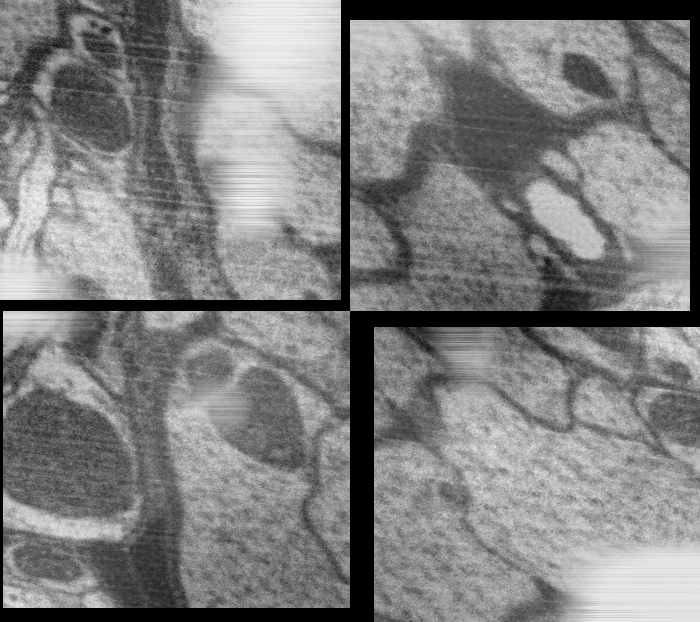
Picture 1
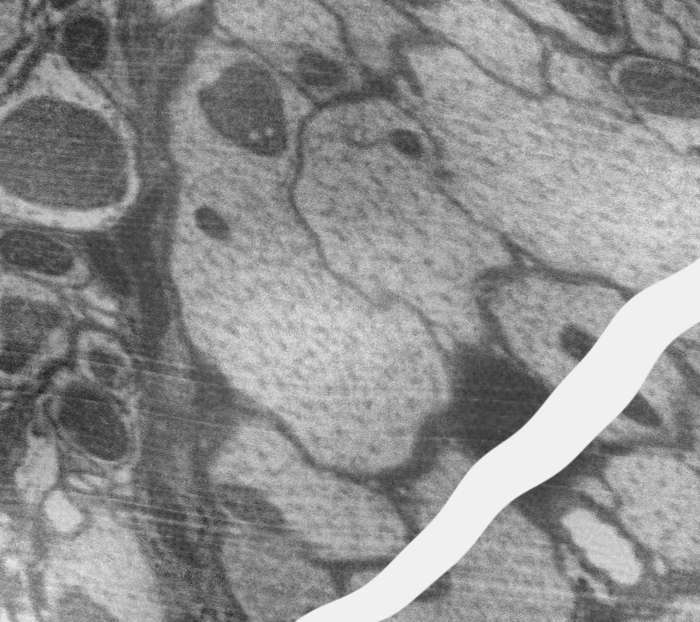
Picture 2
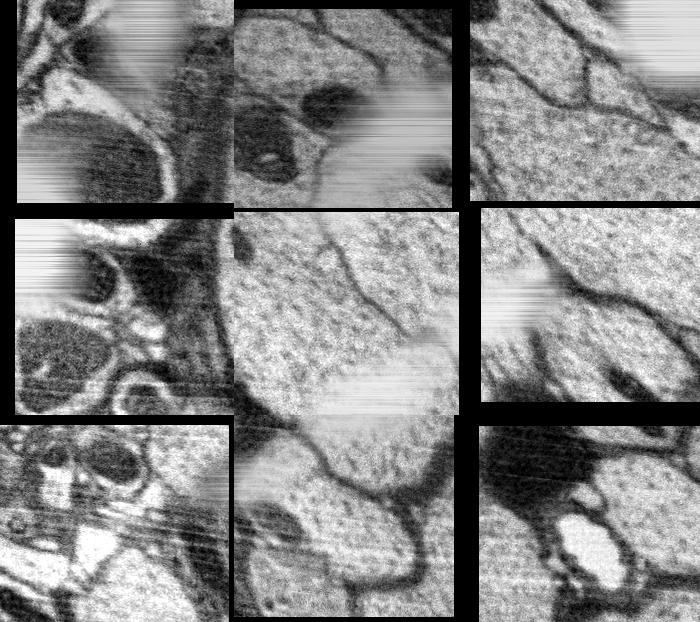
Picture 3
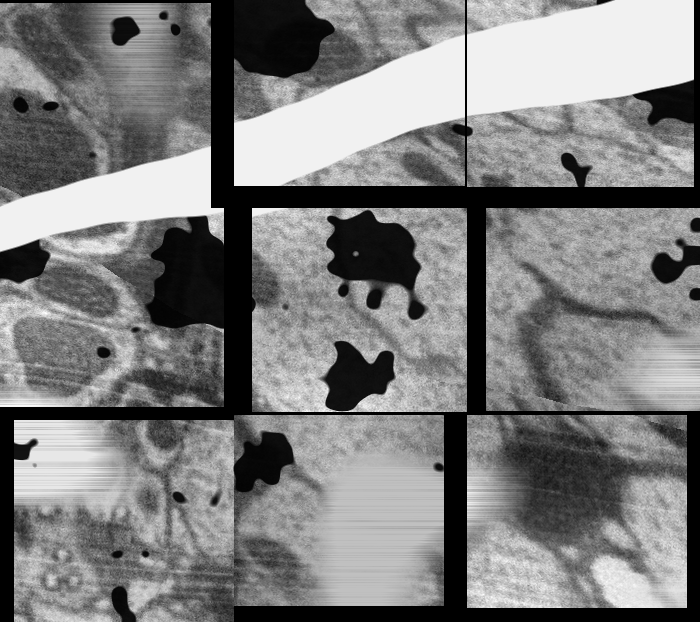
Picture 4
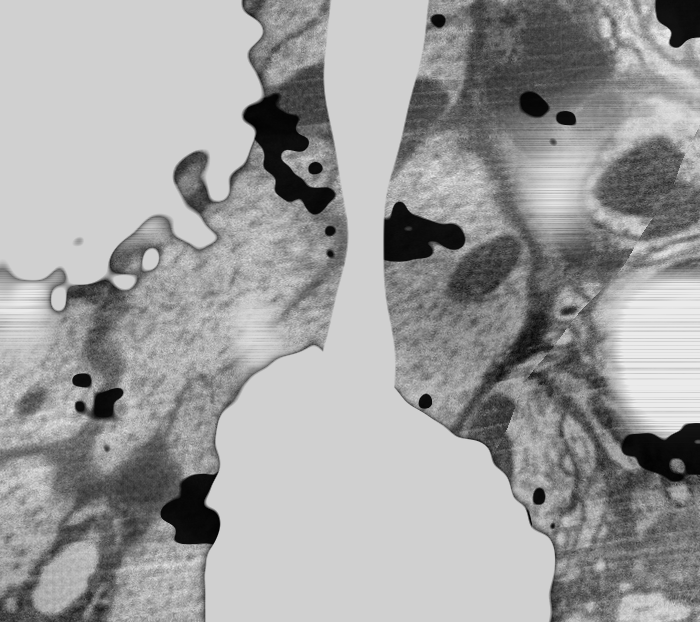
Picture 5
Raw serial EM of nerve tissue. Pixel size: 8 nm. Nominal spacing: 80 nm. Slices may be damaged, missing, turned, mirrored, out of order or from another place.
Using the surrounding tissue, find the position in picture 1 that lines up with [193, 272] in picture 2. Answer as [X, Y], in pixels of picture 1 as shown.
[207, 583]

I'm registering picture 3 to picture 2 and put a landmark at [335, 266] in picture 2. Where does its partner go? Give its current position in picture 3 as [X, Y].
[358, 277]

